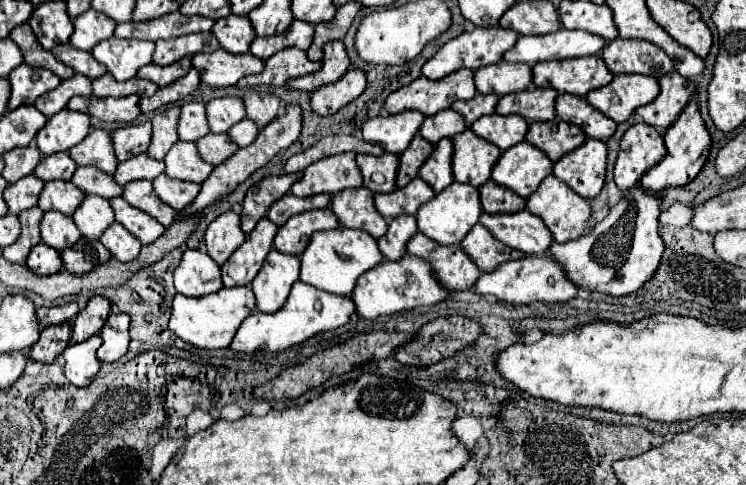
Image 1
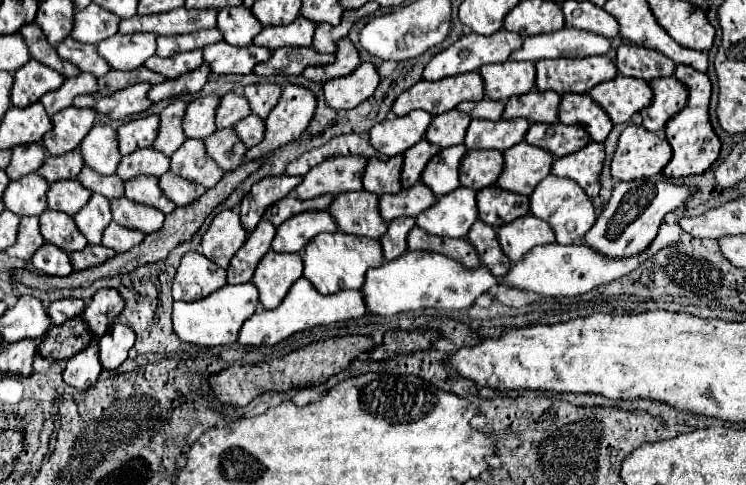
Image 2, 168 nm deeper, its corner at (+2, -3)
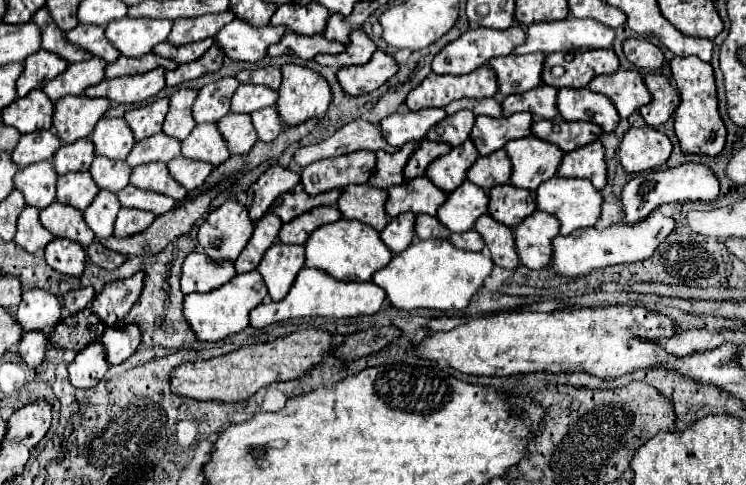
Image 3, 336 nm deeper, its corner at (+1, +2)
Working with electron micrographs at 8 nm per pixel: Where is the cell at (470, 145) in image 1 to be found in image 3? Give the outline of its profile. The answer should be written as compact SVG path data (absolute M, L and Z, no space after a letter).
M496 150L488 156L480 156L468 170L468 180L484 190L506 184L510 178L510 158L506 150Z

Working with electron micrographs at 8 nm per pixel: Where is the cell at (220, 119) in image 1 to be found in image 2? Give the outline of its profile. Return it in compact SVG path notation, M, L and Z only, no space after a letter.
M227 93L221 97L221 103L217 107L217 129L233 127L237 121L247 117L251 113L249 101L239 93Z

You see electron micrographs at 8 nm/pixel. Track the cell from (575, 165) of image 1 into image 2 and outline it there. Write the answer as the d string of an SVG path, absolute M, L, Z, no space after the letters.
M589 141L587 147L553 161L553 175L573 179L589 197L599 195L599 175L603 169L603 143Z

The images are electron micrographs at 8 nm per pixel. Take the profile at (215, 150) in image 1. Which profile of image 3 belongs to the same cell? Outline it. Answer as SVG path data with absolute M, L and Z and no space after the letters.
M226 114L216 122L230 154L246 154L256 144L256 130L252 128L248 114Z

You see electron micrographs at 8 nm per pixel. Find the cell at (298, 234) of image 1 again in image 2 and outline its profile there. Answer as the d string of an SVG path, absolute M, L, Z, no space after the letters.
M305 211L277 227L271 247L277 253L299 253L315 235L323 231L337 231L337 223L329 211Z

